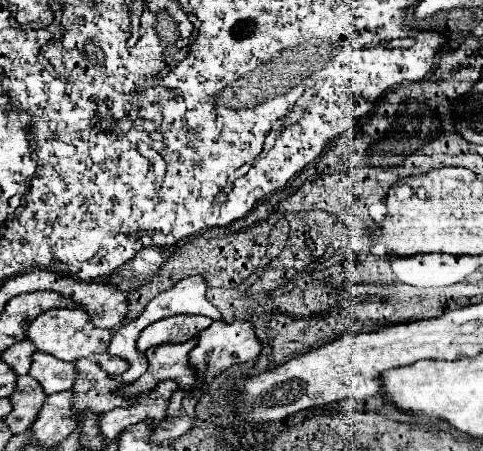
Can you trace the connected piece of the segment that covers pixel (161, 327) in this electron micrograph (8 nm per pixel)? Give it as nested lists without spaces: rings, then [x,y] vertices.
[[[174,315],[148,325],[138,337],[138,351],[148,351],[160,343],[182,343],[196,337],[202,329],[212,325],[210,317],[202,315]]]

